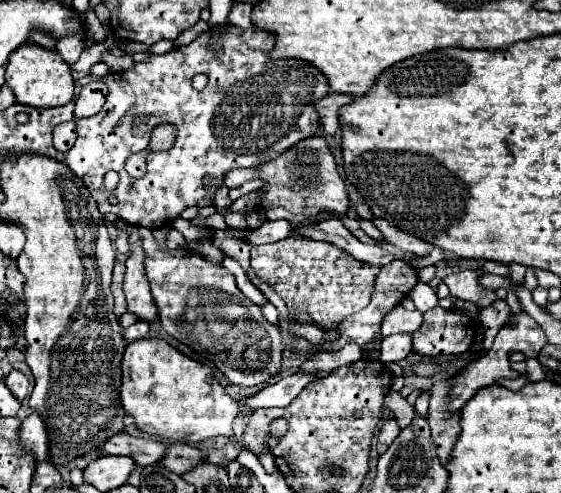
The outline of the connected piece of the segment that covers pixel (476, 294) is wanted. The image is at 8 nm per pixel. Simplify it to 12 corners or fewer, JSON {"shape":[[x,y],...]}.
{"shape":[[471,269],[447,275],[453,297],[479,309],[497,299],[493,289],[479,285]]}

